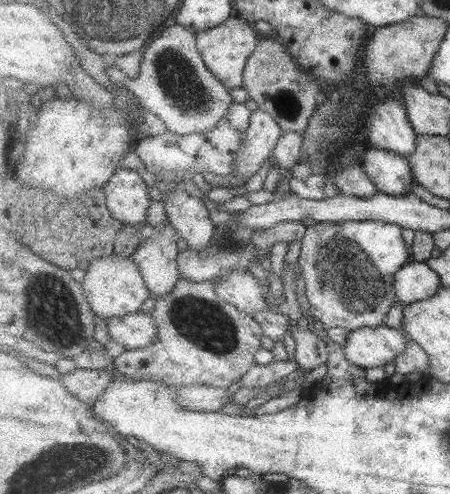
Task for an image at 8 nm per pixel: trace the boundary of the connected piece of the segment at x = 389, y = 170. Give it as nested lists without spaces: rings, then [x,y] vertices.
[[[371,146],[370,150],[359,155],[358,161],[378,187],[378,191],[392,196],[410,193],[410,186],[415,178],[408,157]]]

